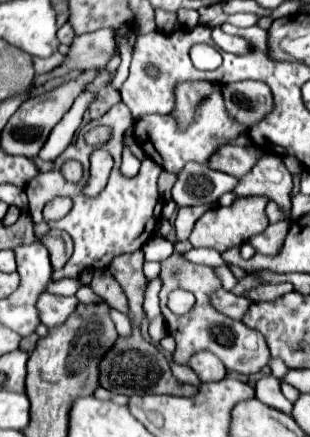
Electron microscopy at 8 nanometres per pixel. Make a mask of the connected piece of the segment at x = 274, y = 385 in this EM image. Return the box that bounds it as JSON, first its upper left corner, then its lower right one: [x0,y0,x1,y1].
[254,374,292,414]

